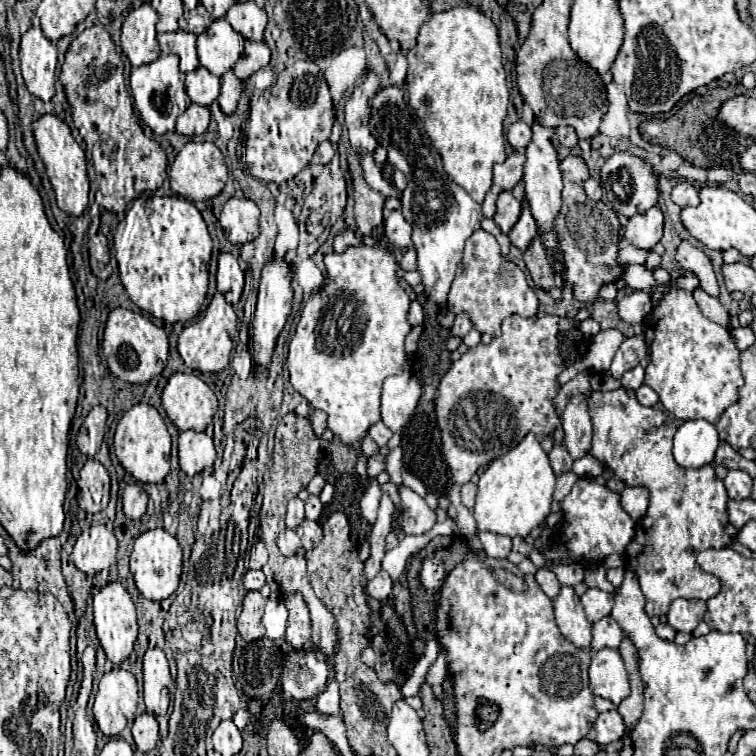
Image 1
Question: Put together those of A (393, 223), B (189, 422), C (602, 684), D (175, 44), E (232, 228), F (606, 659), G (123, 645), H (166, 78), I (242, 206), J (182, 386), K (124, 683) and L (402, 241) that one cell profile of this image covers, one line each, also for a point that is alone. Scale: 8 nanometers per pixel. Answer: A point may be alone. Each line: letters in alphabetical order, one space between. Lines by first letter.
A L
B J
C F
D
E I
G
H
K

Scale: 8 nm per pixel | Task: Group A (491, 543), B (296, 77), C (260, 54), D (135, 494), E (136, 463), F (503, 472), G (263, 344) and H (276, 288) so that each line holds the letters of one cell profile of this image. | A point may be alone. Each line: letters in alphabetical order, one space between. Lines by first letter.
A
B
C
D
E
F
G H

